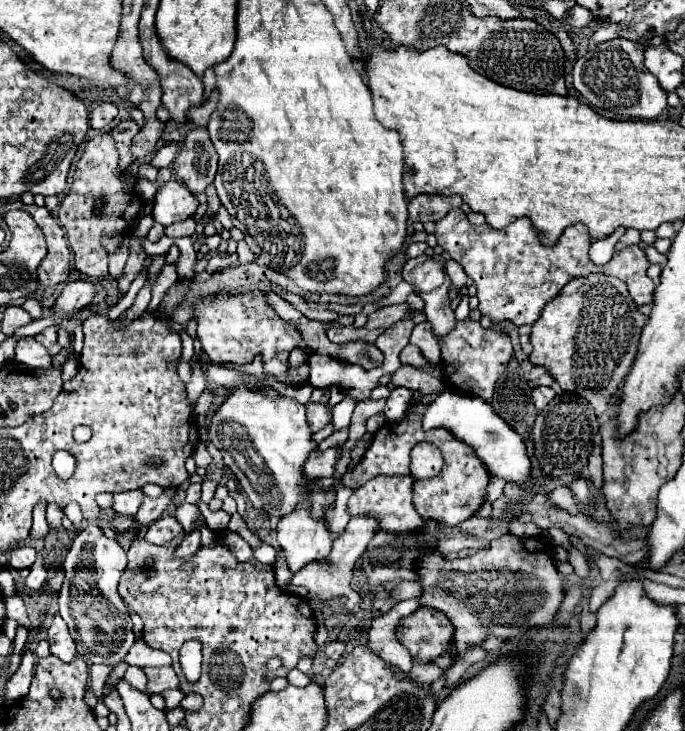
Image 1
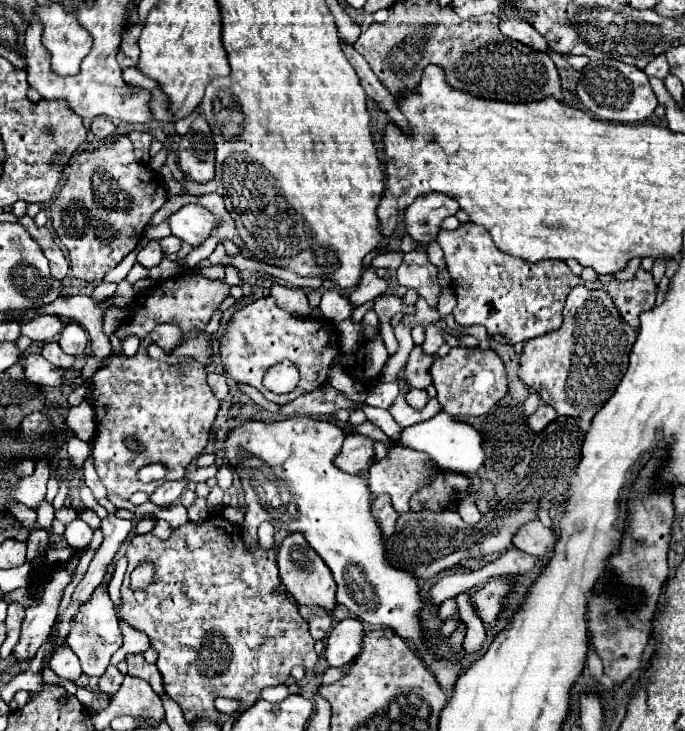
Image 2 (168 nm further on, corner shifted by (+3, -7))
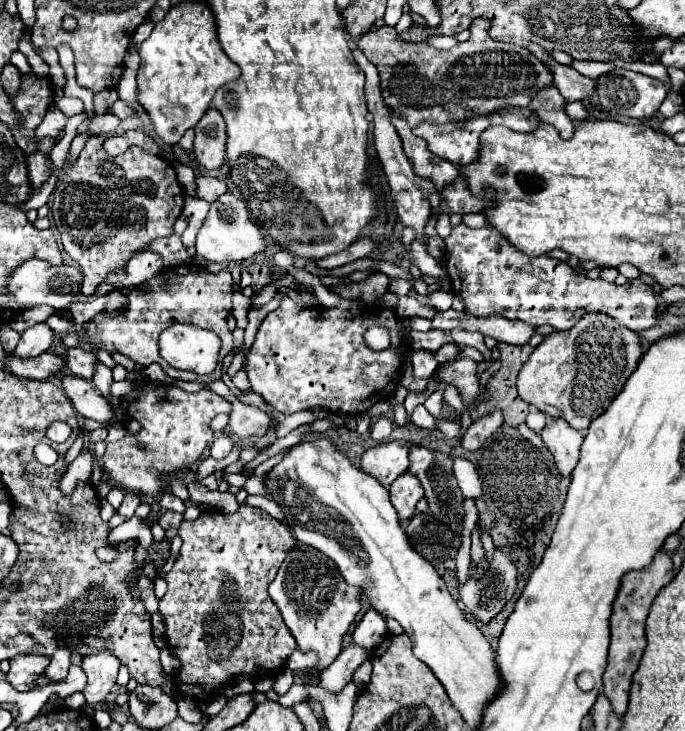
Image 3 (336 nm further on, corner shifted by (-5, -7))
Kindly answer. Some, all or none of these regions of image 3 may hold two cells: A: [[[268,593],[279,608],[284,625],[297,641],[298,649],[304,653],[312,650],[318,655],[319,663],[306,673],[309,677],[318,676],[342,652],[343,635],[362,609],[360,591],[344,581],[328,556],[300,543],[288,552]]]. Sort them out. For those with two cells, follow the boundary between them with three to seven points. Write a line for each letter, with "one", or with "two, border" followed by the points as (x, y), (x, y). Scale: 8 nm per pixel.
A: one

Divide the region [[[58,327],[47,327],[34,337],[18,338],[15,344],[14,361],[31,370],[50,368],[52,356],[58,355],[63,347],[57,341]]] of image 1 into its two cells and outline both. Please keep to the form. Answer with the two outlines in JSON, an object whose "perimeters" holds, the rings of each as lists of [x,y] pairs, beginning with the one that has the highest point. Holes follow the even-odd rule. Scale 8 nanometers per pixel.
{"perimeters":[[[[55,326],[47,327],[47,329],[43,329],[41,333],[34,336],[34,339],[36,339],[38,343],[41,343],[42,346],[46,347],[46,350],[48,350],[48,353],[50,353],[51,356],[58,355],[63,348],[58,344],[57,330],[58,327]]],[[[34,337],[18,338],[15,344],[14,361],[22,367],[31,370],[37,368],[50,368],[52,366],[52,356],[46,347],[38,343]]]]}

